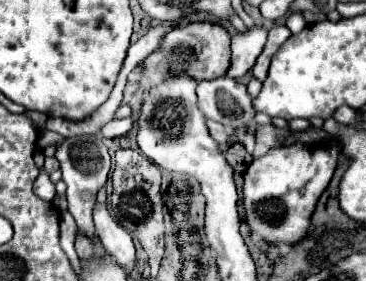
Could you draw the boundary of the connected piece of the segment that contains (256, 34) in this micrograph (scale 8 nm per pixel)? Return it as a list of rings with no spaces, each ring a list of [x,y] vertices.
[[[253,27],[243,33],[235,33],[231,39],[231,69],[227,77],[243,77],[257,61],[259,53],[263,51],[267,41],[267,29],[265,27]]]

